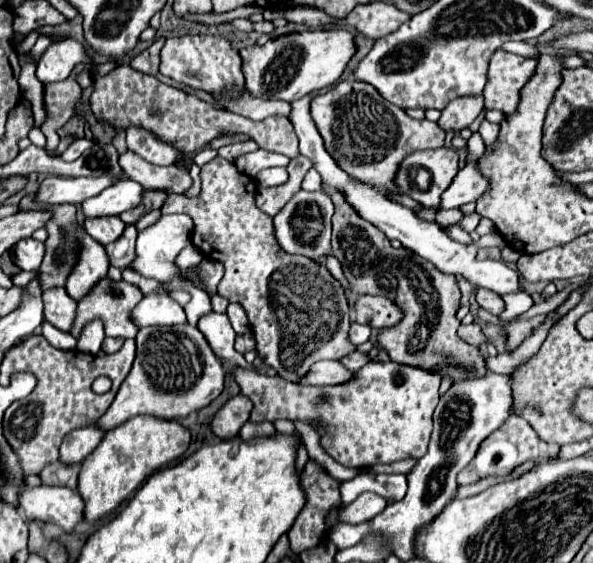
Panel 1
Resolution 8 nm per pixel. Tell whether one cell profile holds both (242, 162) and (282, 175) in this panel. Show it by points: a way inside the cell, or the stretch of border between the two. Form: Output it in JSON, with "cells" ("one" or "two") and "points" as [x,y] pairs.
{"cells":"two","points":[[254,180],[255,177],[258,177],[258,174],[262,172],[262,170],[266,170],[266,168],[286,167]]}

